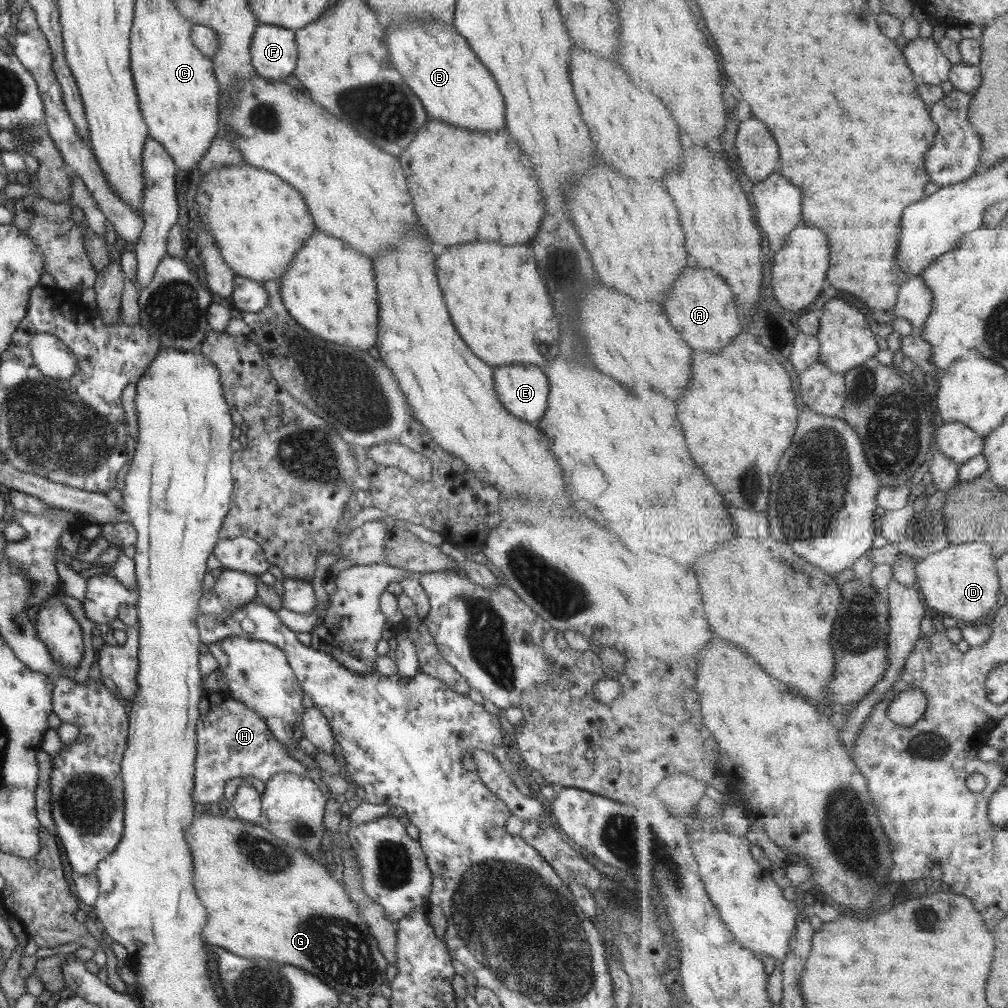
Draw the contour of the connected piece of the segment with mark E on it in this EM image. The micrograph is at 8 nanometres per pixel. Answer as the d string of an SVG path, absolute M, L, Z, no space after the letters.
M513 363L492 368L495 394L514 417L537 422L546 409L548 382L541 368Z

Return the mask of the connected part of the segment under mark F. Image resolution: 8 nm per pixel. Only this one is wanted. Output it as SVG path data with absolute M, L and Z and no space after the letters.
M258 24L249 43L249 56L257 75L283 82L293 73L298 61L294 31Z

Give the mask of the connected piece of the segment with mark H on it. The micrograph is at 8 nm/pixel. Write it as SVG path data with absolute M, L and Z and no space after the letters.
M201 685L201 699L196 722L196 757L191 798L196 805L219 802L227 780L254 777L263 783L276 772L306 775L305 767L290 757L285 747L268 731L265 721L248 706L226 692L213 693Z

